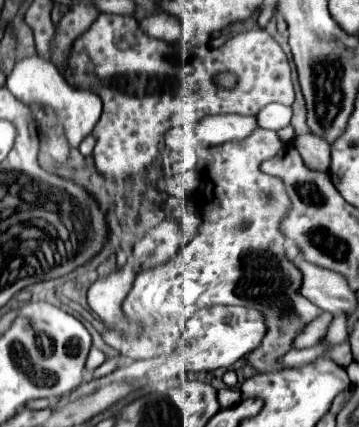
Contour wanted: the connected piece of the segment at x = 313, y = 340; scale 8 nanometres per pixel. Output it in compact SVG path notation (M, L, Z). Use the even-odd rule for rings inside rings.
M322 313L318 319L314 319L312 323L308 323L304 327L304 331L296 337L294 347L300 349L300 347L312 347L312 345L316 345L322 337L326 337L326 331L328 331L332 319L334 317L330 313Z

